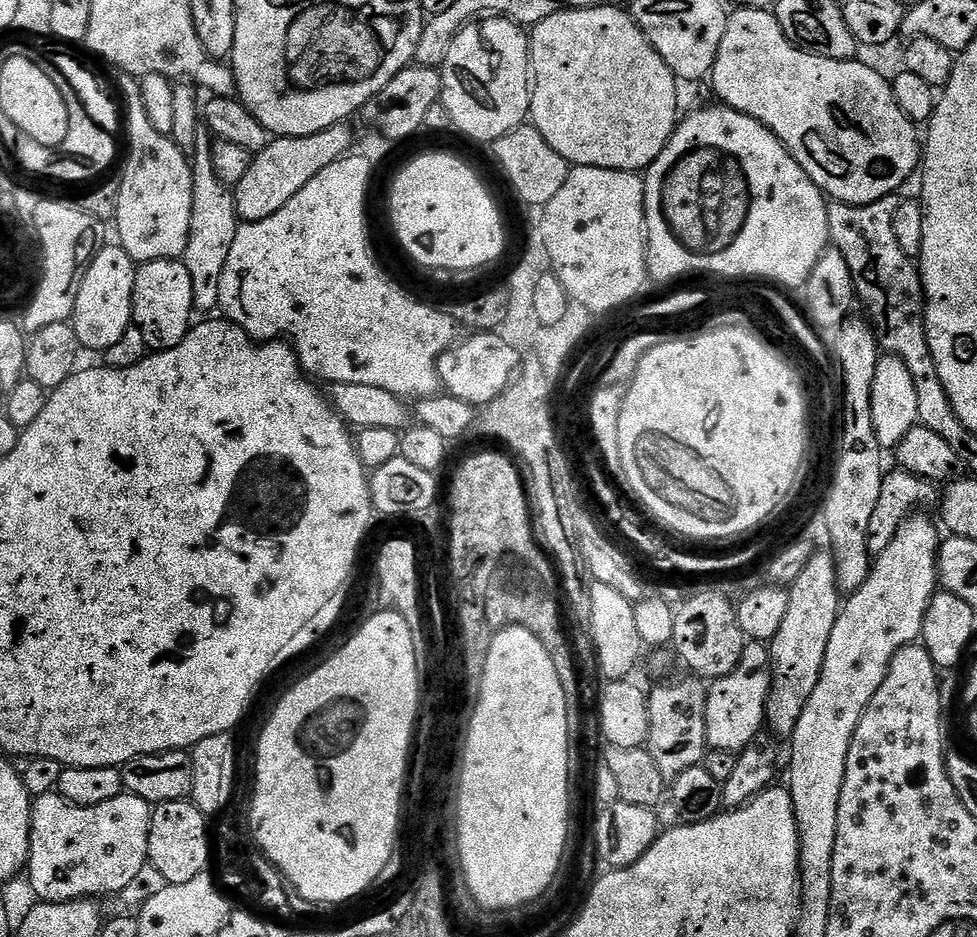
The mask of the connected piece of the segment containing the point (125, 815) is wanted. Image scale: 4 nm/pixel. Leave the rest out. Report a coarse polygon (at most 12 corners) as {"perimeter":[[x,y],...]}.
{"perimeter":[[32,802],[37,901],[112,898],[148,863],[153,805]]}

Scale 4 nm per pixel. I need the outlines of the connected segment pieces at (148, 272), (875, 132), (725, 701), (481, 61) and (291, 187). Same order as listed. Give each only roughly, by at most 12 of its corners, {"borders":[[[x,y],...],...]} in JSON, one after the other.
{"borders":[[[180,260],[139,265],[132,323],[149,349],[193,327],[194,286]],[[737,8],[710,73],[825,197],[873,204],[921,167],[883,71]],[[745,643],[706,691],[712,750],[743,752],[766,724],[772,653]],[[467,24],[446,54],[451,127],[495,142],[529,119],[530,36]],[[347,123],[273,139],[234,186],[245,224],[353,151]]]}

